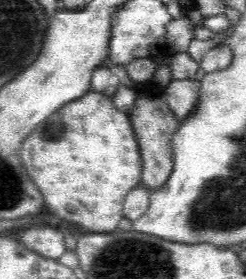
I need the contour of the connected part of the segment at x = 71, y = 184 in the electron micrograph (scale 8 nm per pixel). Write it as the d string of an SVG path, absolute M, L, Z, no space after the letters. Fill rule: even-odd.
M90 91L52 113L28 134L20 157L49 212L88 231L118 228L125 196L141 185L142 158L129 116L103 93Z

